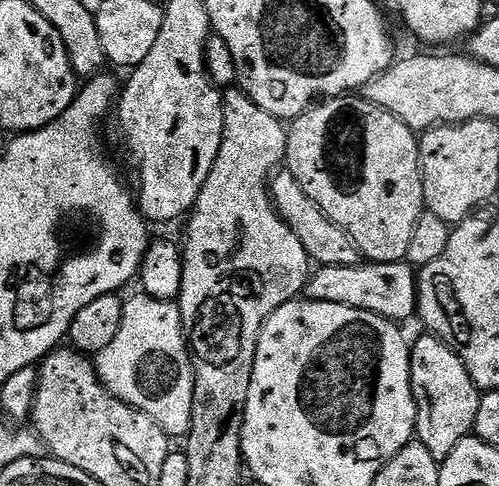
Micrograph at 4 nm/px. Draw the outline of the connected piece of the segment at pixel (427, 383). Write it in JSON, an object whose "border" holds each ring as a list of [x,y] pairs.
{"border":[[[422,335],[418,342],[410,345],[410,382],[414,392],[414,402],[418,408],[418,428],[416,430],[416,440],[432,455],[442,462],[448,455],[452,455],[452,450],[456,448],[456,443],[460,439],[471,436],[476,423],[476,411],[480,411],[480,390],[478,384],[468,375],[468,367],[456,355],[456,351],[451,345],[445,345],[439,337]]]}

